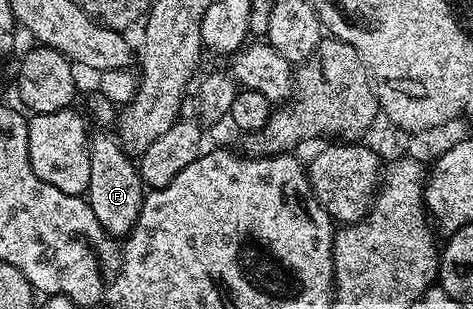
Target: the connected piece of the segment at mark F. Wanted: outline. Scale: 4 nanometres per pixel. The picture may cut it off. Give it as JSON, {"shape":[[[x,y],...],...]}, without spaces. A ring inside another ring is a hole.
{"shape":[[[96,132],[91,135],[88,144],[90,184],[86,197],[90,208],[94,208],[94,216],[98,216],[100,227],[113,238],[120,240],[131,232],[138,220],[138,212],[142,212],[146,187],[144,181],[140,179],[137,163],[119,141],[110,135],[112,134],[108,132]]]}

